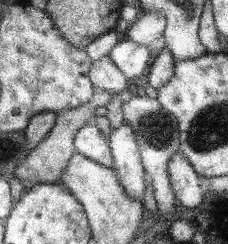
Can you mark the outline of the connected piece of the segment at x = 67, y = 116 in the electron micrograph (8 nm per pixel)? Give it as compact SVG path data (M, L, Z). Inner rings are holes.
M96 87L95 98L91 102L83 105L81 108L67 109L59 112L58 124L51 132L51 135L35 151L25 159L16 171L16 177L25 185L25 191L30 192L38 184L61 184L66 169L69 167L71 160L78 153L76 139L78 133L88 125L95 122L95 110L99 106L109 106L112 92Z

